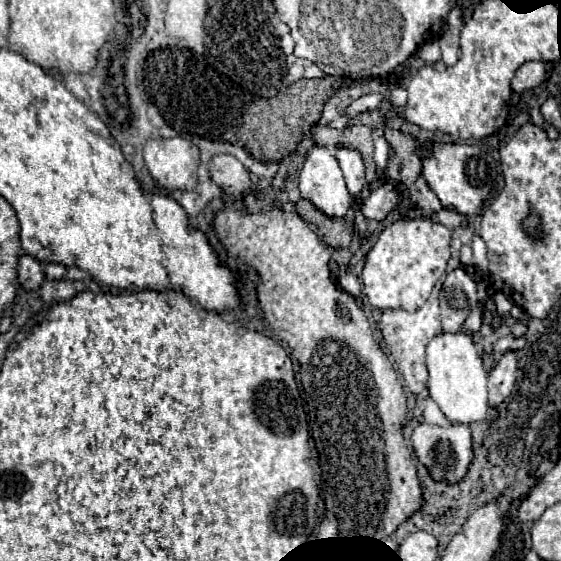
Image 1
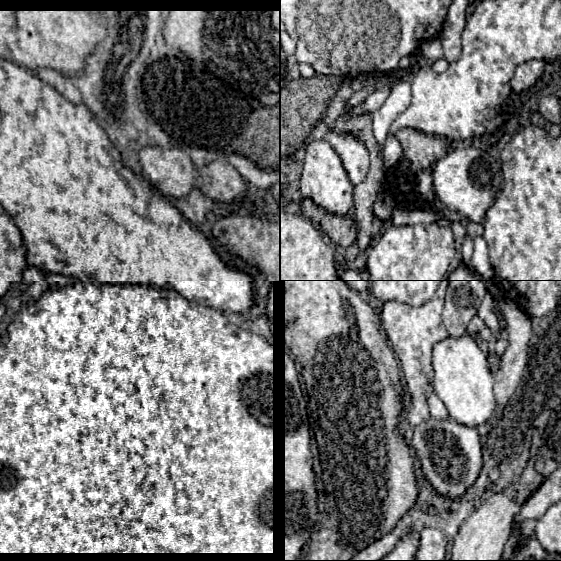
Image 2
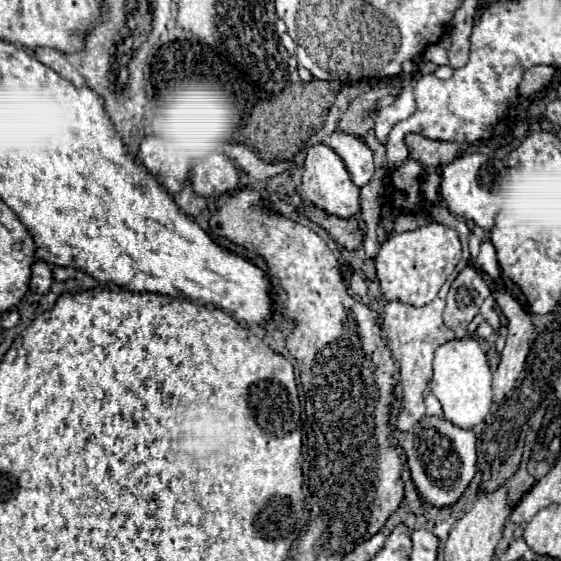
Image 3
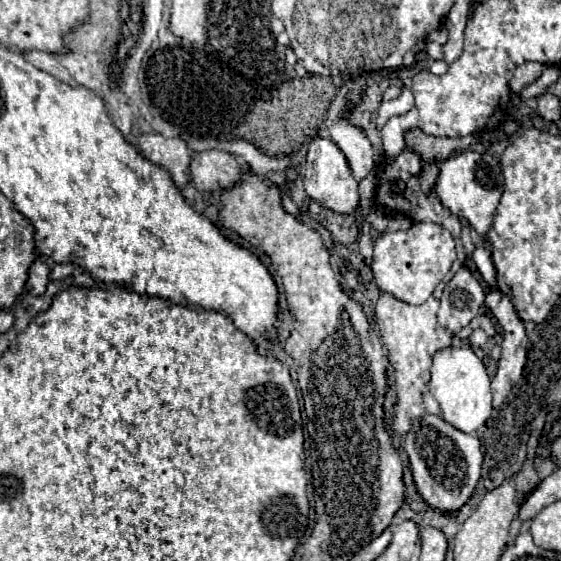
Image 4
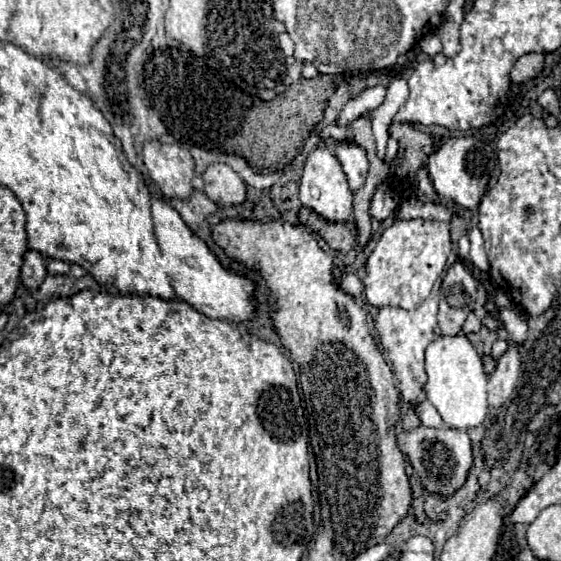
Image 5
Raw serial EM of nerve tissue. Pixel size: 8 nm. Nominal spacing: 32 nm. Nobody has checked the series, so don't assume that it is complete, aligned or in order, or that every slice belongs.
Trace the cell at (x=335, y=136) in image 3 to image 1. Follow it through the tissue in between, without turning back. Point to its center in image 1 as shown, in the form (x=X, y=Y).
(x=353, y=166)

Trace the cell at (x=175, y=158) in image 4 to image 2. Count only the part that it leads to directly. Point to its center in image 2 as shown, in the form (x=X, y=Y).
(x=171, y=170)

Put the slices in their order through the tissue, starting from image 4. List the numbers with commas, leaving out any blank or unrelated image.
4, 3, 2, 5, 1

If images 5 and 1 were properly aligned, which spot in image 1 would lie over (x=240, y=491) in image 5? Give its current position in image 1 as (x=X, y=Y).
(x=233, y=481)

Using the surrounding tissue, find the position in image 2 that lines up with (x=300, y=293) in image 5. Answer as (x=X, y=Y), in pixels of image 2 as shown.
(x=303, y=285)

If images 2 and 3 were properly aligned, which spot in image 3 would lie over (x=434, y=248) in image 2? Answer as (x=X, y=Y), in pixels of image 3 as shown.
(x=440, y=250)

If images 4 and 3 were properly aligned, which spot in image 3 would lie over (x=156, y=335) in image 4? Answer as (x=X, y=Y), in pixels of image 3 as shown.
(x=159, y=328)

